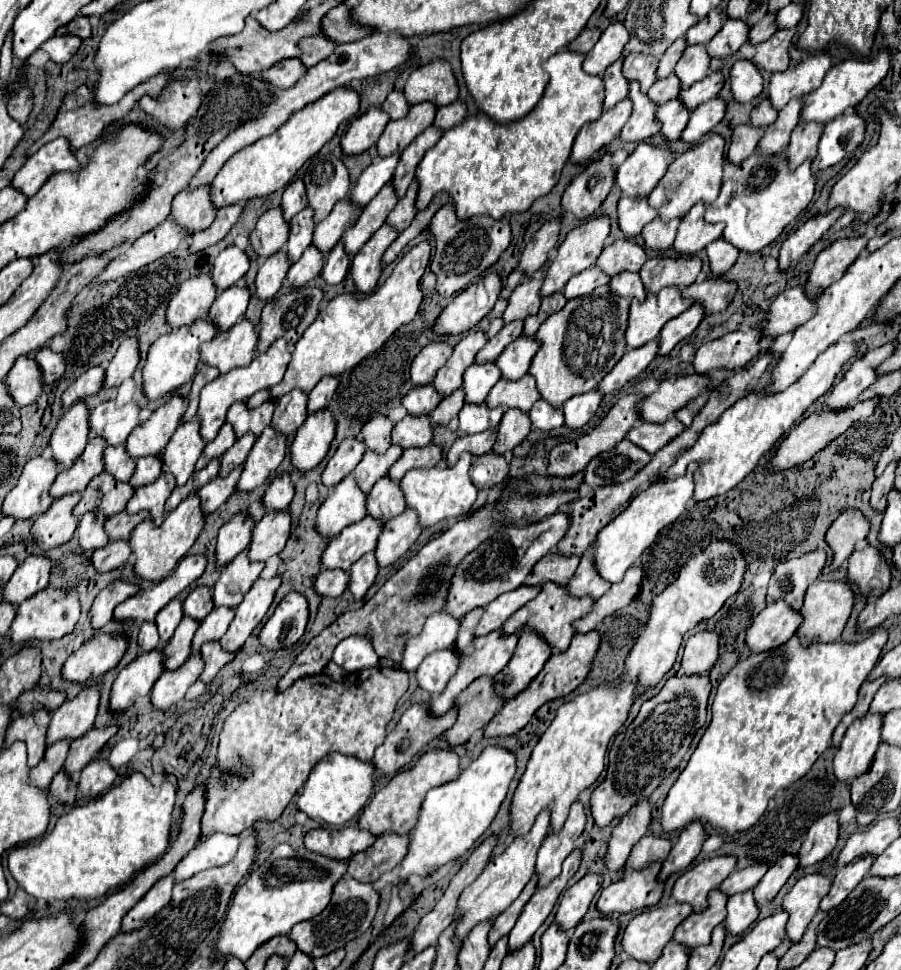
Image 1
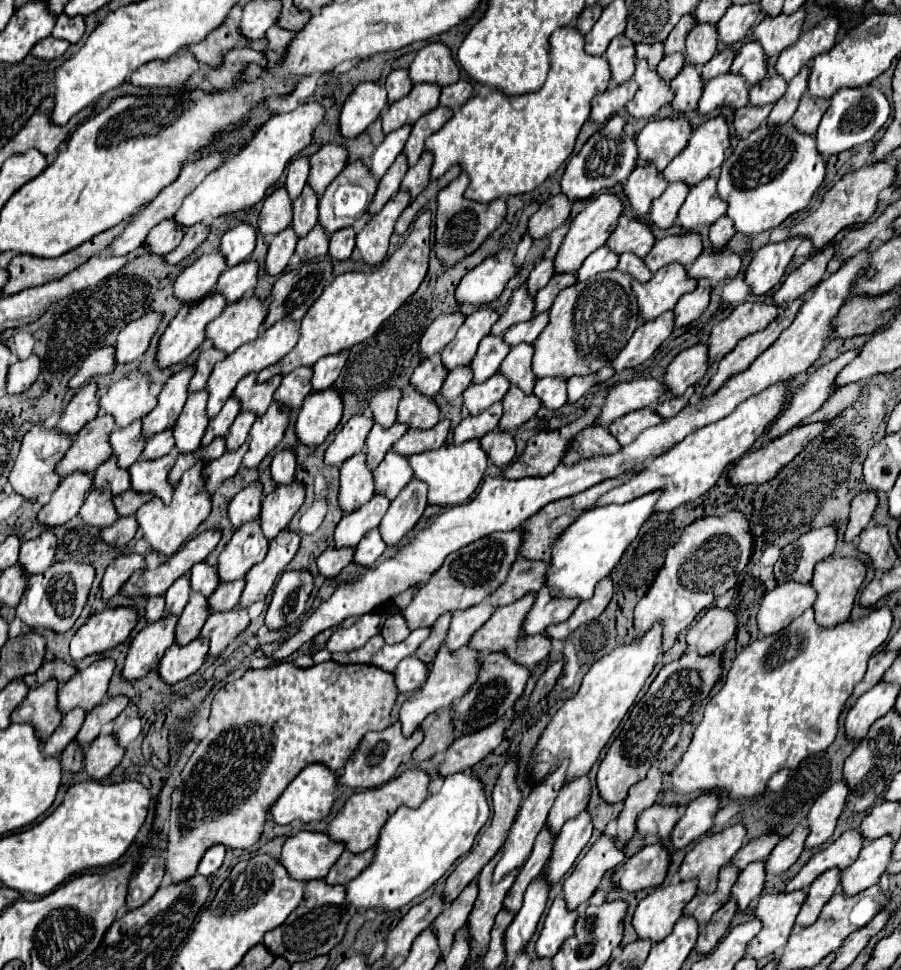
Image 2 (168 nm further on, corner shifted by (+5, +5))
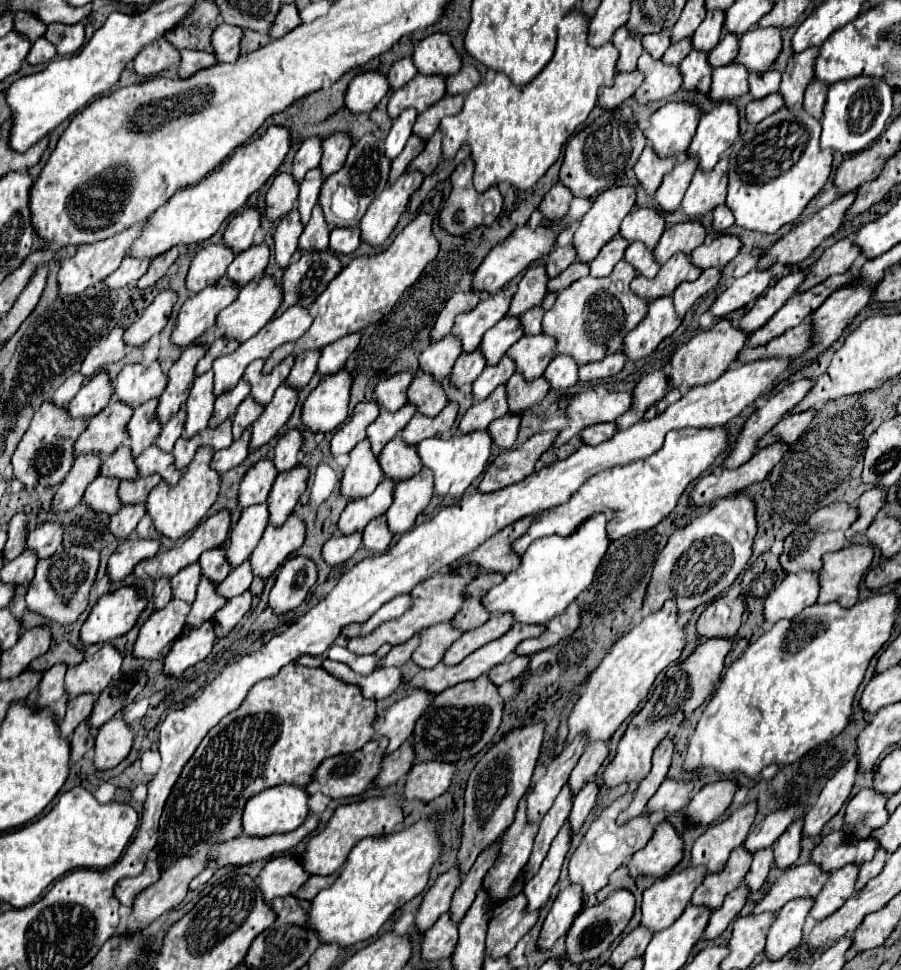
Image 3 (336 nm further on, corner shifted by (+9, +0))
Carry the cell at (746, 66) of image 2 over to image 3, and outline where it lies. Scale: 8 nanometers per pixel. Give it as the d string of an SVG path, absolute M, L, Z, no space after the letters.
M755 28L755 30L749 30L747 34L741 36L739 54L737 54L735 62L743 64L749 72L763 74L773 66L773 62L779 56L779 52L781 52L781 32L777 28Z

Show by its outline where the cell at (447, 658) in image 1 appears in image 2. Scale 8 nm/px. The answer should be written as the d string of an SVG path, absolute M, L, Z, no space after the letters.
M405 657L393 671L395 687L399 693L411 693L423 685L423 679L427 679L429 667L419 661L417 657Z

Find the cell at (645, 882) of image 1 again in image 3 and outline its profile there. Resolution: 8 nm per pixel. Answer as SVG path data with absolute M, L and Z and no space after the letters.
M663 822L657 826L649 844L643 850L635 852L633 858L627 862L629 876L663 878L679 864L681 856L683 856L681 838L677 836L677 832L669 822Z

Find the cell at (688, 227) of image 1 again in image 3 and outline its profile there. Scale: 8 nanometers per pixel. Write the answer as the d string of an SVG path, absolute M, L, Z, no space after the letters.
M721 158L711 172L697 170L685 198L681 202L681 210L689 220L699 220L701 216L721 206L727 196L727 158Z

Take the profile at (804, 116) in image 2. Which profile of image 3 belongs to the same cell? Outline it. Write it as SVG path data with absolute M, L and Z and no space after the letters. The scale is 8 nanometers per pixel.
M811 82L805 90L803 110L807 110L807 114L811 114L813 118L819 120L823 116L825 98L827 98L827 86L823 86L823 82Z

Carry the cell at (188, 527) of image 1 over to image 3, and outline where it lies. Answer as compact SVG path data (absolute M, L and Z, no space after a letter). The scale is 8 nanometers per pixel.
M199 448L193 462L183 470L183 476L175 488L171 488L167 482L159 482L147 496L147 514L153 520L153 526L161 538L169 538L177 542L187 532L195 530L207 510L213 506L217 492L219 492L219 474L209 468L213 450L211 448Z

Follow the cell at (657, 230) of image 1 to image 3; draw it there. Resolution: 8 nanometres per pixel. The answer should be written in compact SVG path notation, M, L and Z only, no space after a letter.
M685 158L679 160L673 168L673 172L669 172L663 178L663 184L659 186L659 190L655 192L655 200L657 206L663 214L667 212L675 212L685 196L685 190L689 188L689 182L693 178L697 170L697 160L695 158Z

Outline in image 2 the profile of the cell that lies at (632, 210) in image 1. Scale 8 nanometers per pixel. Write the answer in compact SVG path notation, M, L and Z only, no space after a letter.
M649 163L649 165L641 165L633 169L633 173L629 175L625 183L625 193L635 213L645 215L651 209L653 199L659 197L665 187L667 187L665 177L661 175L661 171L657 171L653 163Z

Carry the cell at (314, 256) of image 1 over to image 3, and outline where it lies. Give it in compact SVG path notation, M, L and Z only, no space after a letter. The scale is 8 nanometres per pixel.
M315 206L311 220L299 238L299 250L301 252L313 252L313 250L323 252L323 250L327 250L329 248L329 232L331 232L331 228L327 226L327 222L323 218L321 208Z

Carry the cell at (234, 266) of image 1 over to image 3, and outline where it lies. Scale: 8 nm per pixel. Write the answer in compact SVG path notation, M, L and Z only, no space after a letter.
M243 210L241 214L237 214L235 218L231 218L227 230L225 230L225 236L223 236L223 242L227 244L227 248L231 248L235 254L247 250L253 246L253 236L255 236L255 230L259 228L259 212L257 210Z

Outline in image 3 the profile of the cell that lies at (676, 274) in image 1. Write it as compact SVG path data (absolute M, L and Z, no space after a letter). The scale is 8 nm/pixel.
M683 222L683 224L675 224L665 228L659 244L653 250L653 258L655 262L667 262L673 254L683 252L683 254L691 254L691 250L695 250L695 246L701 246L705 240L705 228L699 222Z

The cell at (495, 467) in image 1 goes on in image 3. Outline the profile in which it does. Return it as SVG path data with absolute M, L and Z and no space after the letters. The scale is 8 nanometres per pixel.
M507 414L495 422L491 422L491 426L487 428L487 432L491 434L493 438L493 444L501 450L509 450L517 438L517 428L519 428L519 422L521 422L521 416L513 416L513 414Z

